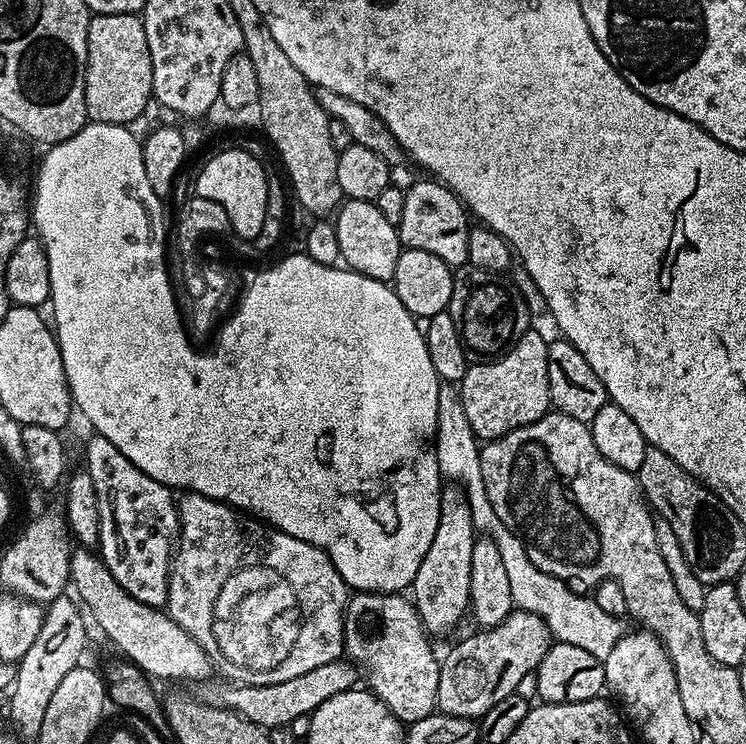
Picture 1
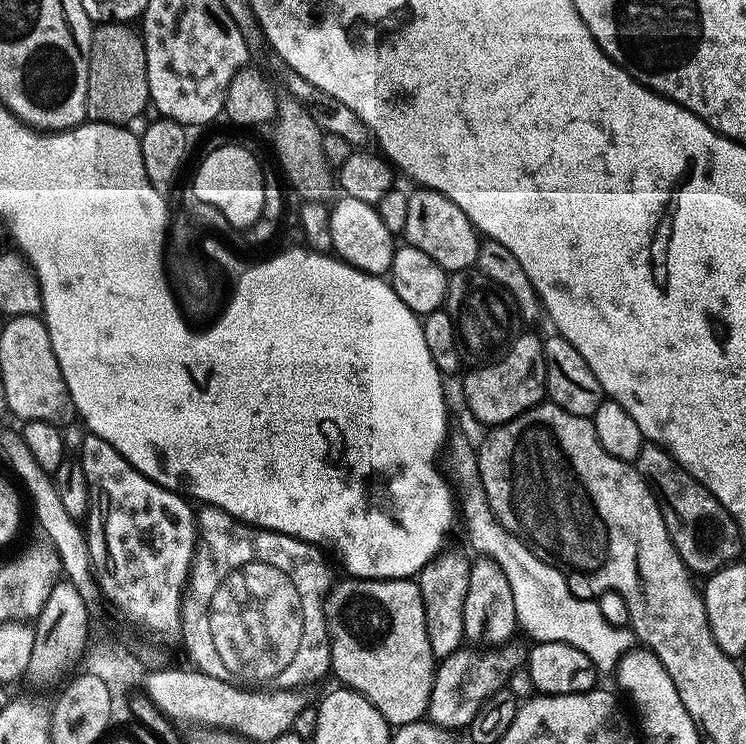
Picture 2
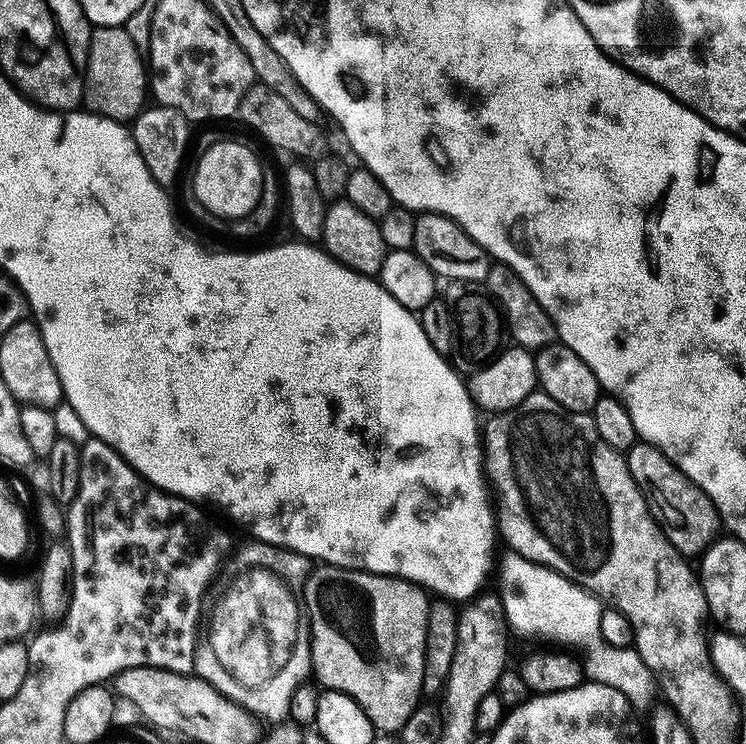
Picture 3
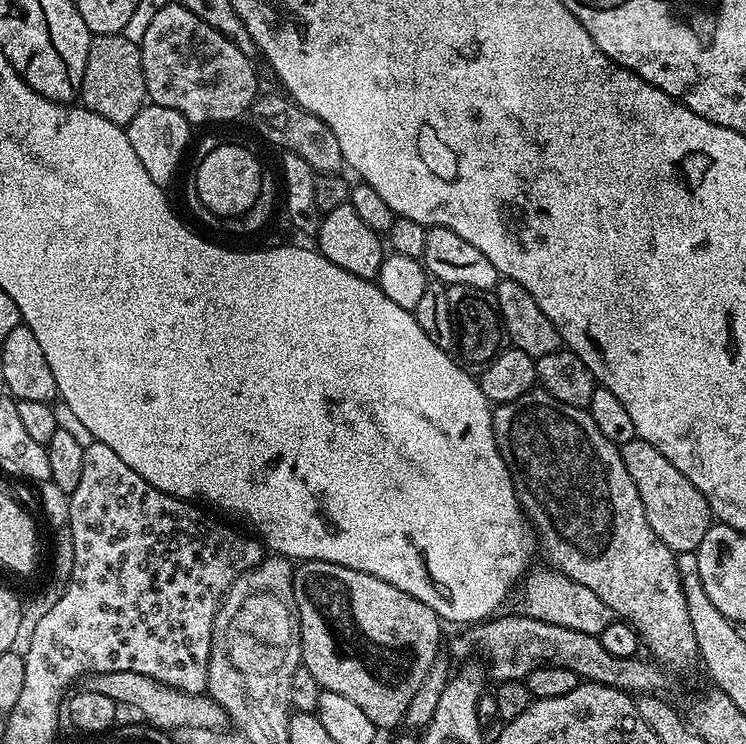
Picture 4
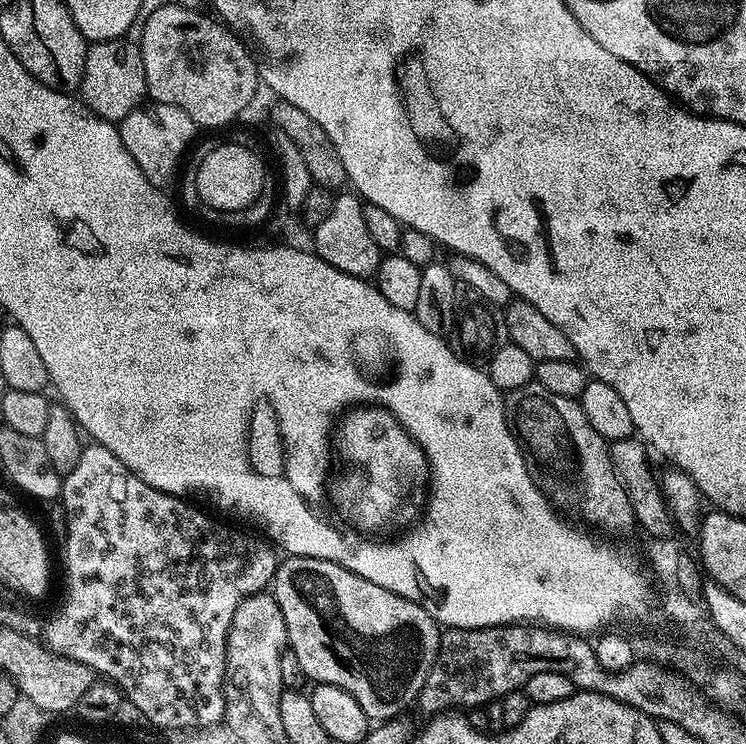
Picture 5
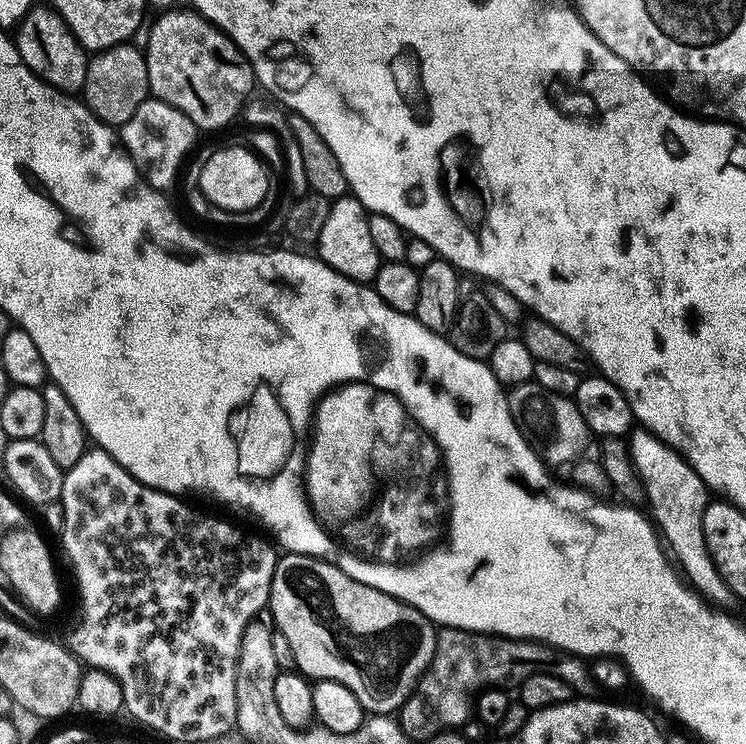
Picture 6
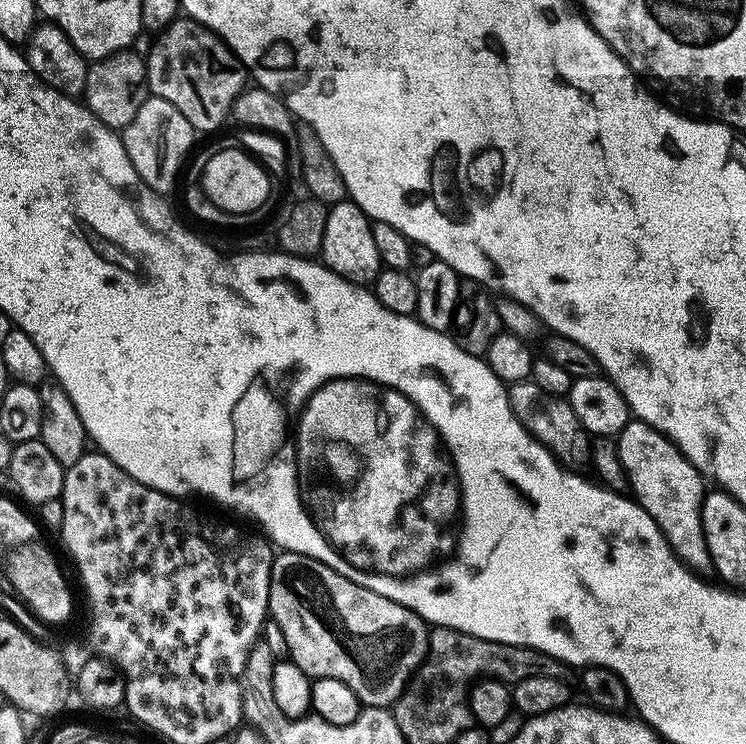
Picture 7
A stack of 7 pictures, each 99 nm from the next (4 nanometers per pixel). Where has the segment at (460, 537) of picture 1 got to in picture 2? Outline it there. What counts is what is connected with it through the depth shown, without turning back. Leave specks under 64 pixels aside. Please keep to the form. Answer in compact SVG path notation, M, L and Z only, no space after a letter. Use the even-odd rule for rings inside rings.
M447 552L436 556L418 573L422 606L426 610L426 638L430 638L430 650L437 658L454 654L465 643L462 610L466 606L470 560L456 552Z

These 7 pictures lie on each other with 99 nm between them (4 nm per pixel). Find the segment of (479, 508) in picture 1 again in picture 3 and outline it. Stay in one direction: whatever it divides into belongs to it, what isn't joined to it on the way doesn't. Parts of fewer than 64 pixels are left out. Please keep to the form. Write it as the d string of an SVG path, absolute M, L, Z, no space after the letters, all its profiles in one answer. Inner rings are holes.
M508 550L505 553L505 556L501 560L499 557L498 560L498 595L508 619L509 629L515 635L517 632L520 636L557 640L560 643L557 645L575 650L582 657L585 677L591 683L614 686L631 702L633 709L641 710L640 708L646 707L652 700L652 690L657 689L658 681L646 666L646 662L642 662L635 647L610 646L610 642L602 638L600 599L587 592L581 584L566 579L561 572L522 558L522 554L517 552Z

